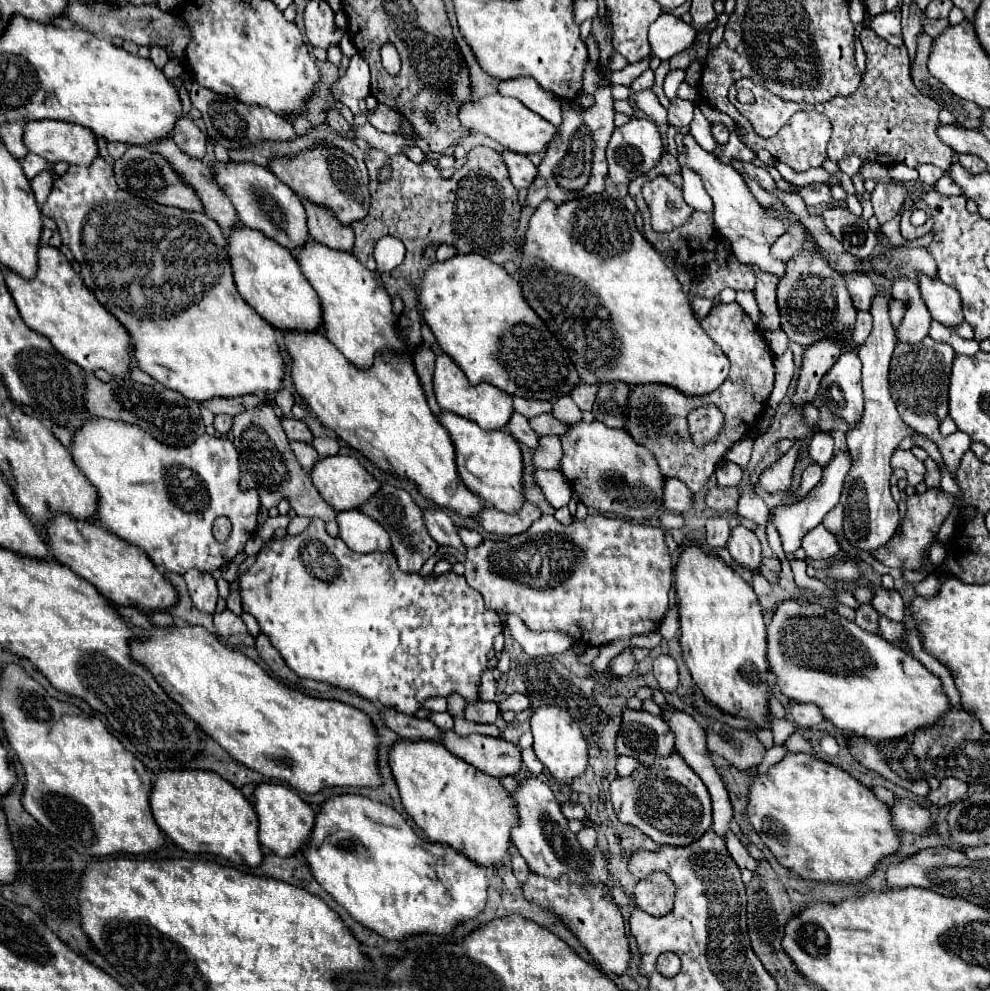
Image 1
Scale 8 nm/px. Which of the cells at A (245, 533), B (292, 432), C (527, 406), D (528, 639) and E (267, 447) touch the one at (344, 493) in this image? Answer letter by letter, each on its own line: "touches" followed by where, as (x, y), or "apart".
A: apart
B: apart
C: apart
D: apart
E: touches (321, 495)

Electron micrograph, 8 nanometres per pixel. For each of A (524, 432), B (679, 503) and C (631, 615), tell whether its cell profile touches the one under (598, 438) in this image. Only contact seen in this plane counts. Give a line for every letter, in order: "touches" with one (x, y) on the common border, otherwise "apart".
A: apart
B: touches (662, 494)
C: touches (621, 516)

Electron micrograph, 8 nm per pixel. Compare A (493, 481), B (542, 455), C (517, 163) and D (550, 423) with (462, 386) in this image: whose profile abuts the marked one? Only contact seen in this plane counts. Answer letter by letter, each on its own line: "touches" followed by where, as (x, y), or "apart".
A: touches (472, 421)
B: apart
C: apart
D: apart

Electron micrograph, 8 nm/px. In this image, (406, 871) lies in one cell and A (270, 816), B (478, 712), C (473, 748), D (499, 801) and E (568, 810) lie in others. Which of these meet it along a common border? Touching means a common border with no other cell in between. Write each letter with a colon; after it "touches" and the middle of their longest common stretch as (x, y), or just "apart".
A: touches (309, 835)
B: apart
C: apart
D: touches (458, 851)
E: apart

